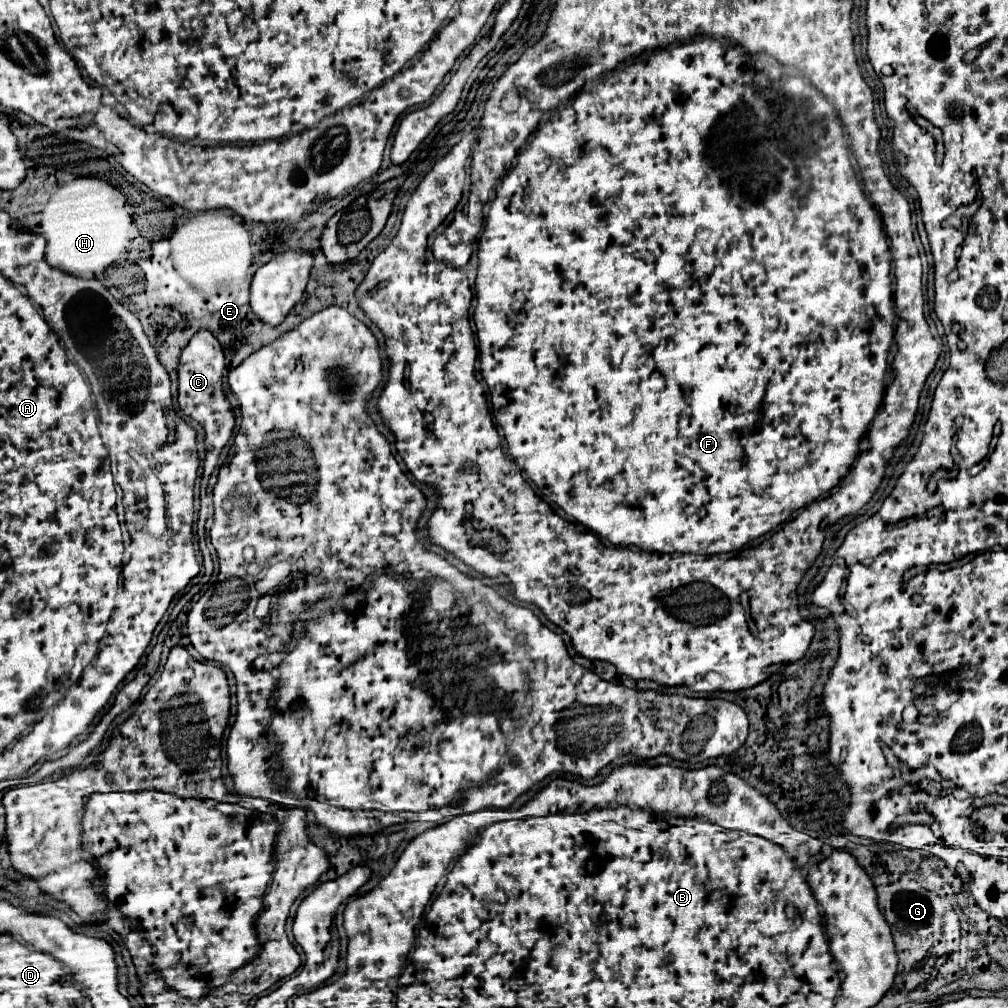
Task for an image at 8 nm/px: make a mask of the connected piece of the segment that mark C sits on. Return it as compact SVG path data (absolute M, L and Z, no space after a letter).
M208 330L196 332L180 356L178 404L180 404L180 410L184 414L188 414L192 420L198 418L198 422L206 430L206 460L204 460L202 482L206 482L210 478L210 474L216 466L218 454L222 452L222 448L226 446L226 442L230 440L232 430L234 430L234 408L226 400L224 388L222 388L222 372L224 370L226 370L226 360L224 360L220 342Z

